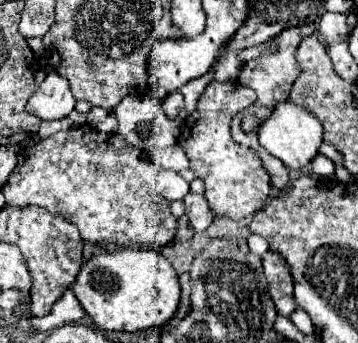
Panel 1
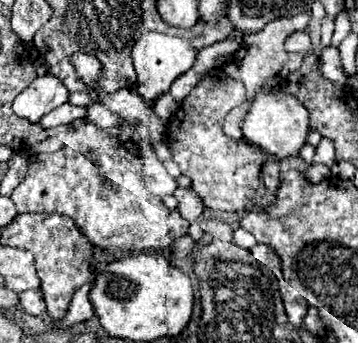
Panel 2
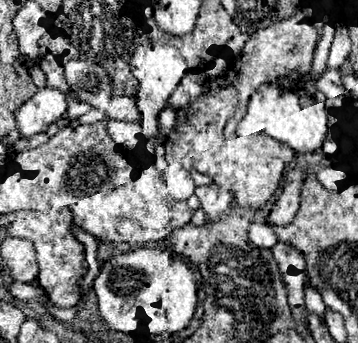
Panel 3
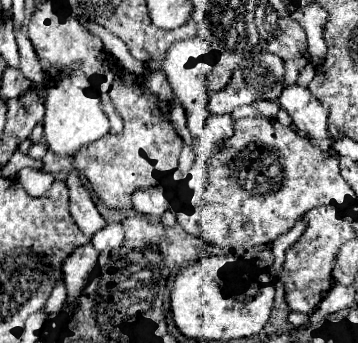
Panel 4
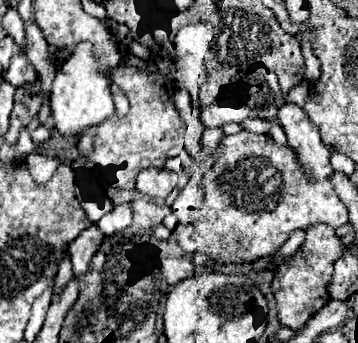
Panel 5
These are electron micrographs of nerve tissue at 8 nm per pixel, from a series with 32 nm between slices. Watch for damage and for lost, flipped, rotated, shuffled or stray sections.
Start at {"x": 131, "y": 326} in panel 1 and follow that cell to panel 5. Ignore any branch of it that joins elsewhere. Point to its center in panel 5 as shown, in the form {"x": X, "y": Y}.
{"x": 221, "y": 315}

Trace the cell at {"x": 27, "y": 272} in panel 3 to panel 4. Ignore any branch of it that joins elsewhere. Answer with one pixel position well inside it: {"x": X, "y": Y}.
{"x": 352, "y": 256}

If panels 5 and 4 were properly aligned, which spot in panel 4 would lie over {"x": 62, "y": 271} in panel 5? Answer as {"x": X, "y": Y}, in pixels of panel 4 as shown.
{"x": 56, "y": 287}

